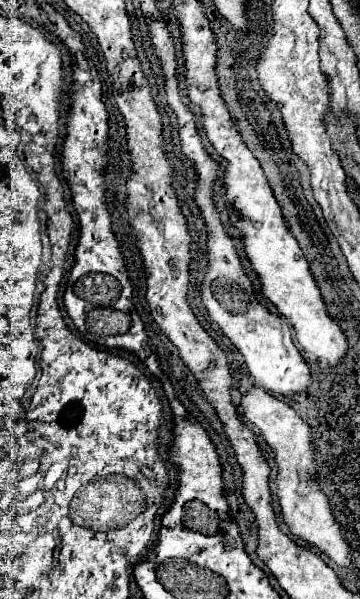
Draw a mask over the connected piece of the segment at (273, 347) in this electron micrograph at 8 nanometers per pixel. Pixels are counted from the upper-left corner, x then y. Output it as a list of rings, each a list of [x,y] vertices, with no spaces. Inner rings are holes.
[[[149,20],[149,42],[155,50],[155,56],[161,62],[163,78],[165,78],[165,94],[171,110],[177,116],[177,130],[179,130],[179,144],[181,154],[187,156],[193,166],[195,174],[199,178],[199,184],[195,188],[195,204],[199,206],[199,212],[207,226],[207,272],[201,282],[201,300],[207,310],[207,316],[215,320],[215,324],[221,328],[221,332],[229,338],[229,342],[243,354],[245,364],[249,368],[249,374],[253,380],[263,386],[267,392],[275,394],[289,394],[289,392],[301,392],[305,384],[309,384],[309,366],[301,358],[299,350],[295,348],[289,332],[289,322],[277,314],[271,314],[259,300],[251,286],[249,276],[245,274],[241,260],[237,256],[237,250],[233,246],[233,240],[225,234],[219,212],[213,206],[213,184],[219,182],[219,166],[217,162],[205,152],[201,136],[197,134],[197,118],[191,112],[187,104],[183,104],[181,94],[177,90],[177,76],[175,76],[175,50],[171,44],[171,36],[167,30],[167,22],[163,20]]]

